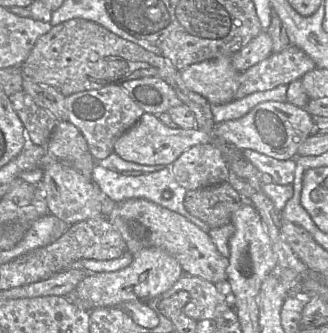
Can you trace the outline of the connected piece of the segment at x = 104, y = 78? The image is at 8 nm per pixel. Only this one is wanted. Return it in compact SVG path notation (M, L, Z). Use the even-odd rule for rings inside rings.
M73 18L52 26L46 34L38 38L30 54L22 63L21 69L24 77L44 86L51 86L65 97L143 77L158 77L165 80L183 104L193 111L197 128L213 134L216 126L212 104L185 85L182 71L175 68L161 54L154 54L136 43L123 39L93 21Z

